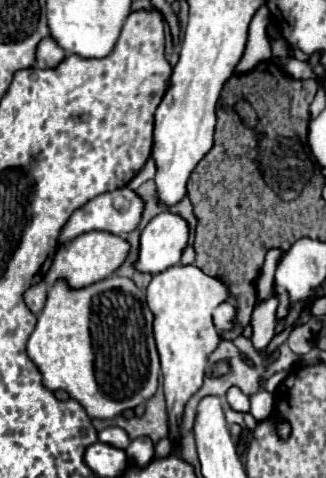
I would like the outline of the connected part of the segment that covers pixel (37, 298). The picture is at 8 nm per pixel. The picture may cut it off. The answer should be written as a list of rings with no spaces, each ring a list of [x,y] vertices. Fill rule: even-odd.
[[[40,281],[40,283],[32,285],[32,287],[24,293],[24,303],[26,303],[26,307],[28,307],[34,315],[38,315],[38,313],[42,311],[44,301],[46,301],[46,293],[48,293],[48,283],[46,283],[46,281]]]

